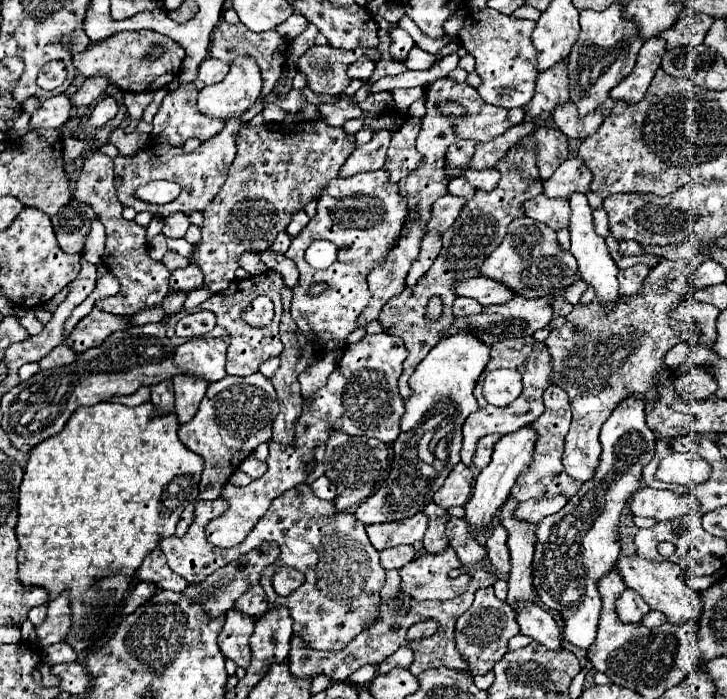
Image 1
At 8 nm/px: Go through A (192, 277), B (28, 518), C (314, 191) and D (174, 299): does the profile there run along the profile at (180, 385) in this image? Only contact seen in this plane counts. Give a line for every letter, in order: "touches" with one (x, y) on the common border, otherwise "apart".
A: apart
B: touches (177, 418)
C: apart
D: apart

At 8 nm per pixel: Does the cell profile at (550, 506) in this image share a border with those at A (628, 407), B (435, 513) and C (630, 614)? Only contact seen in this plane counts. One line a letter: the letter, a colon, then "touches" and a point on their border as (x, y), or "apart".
A: touches (554, 512)
B: apart
C: apart

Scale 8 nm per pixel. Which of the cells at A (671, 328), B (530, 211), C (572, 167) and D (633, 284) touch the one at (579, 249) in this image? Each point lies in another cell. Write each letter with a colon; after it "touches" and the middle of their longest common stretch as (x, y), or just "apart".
A: touches (603, 305)
B: touches (571, 212)
C: touches (575, 193)
D: touches (617, 282)

